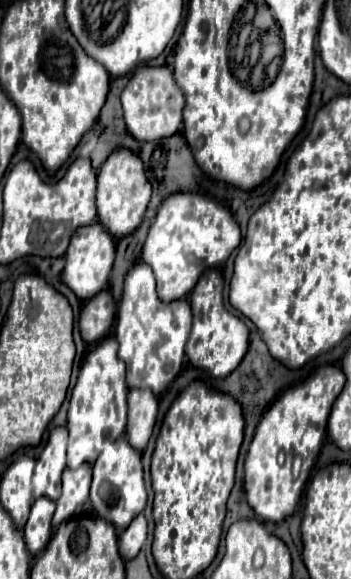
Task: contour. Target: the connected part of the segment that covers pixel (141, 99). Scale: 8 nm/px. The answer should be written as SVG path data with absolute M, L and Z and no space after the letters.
M168 66L158 68L138 68L130 82L126 84L122 96L124 122L128 132L140 142L152 142L158 138L172 136L182 130L182 110L184 110L184 94L174 82L174 74Z

